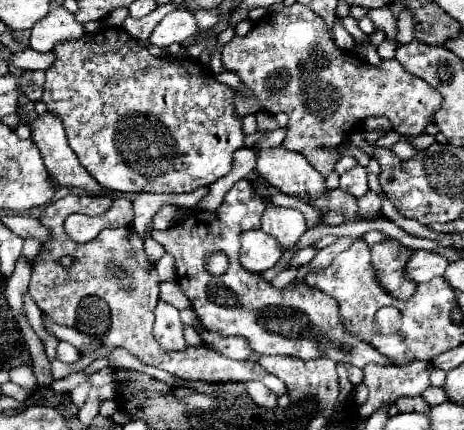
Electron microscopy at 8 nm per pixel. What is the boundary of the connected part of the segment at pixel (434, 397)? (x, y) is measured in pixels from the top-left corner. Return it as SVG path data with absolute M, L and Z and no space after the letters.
M429 386L429 388L423 392L423 398L425 398L431 406L437 406L437 404L443 402L443 398L447 398L447 392L445 392L445 388L433 388L433 386Z

